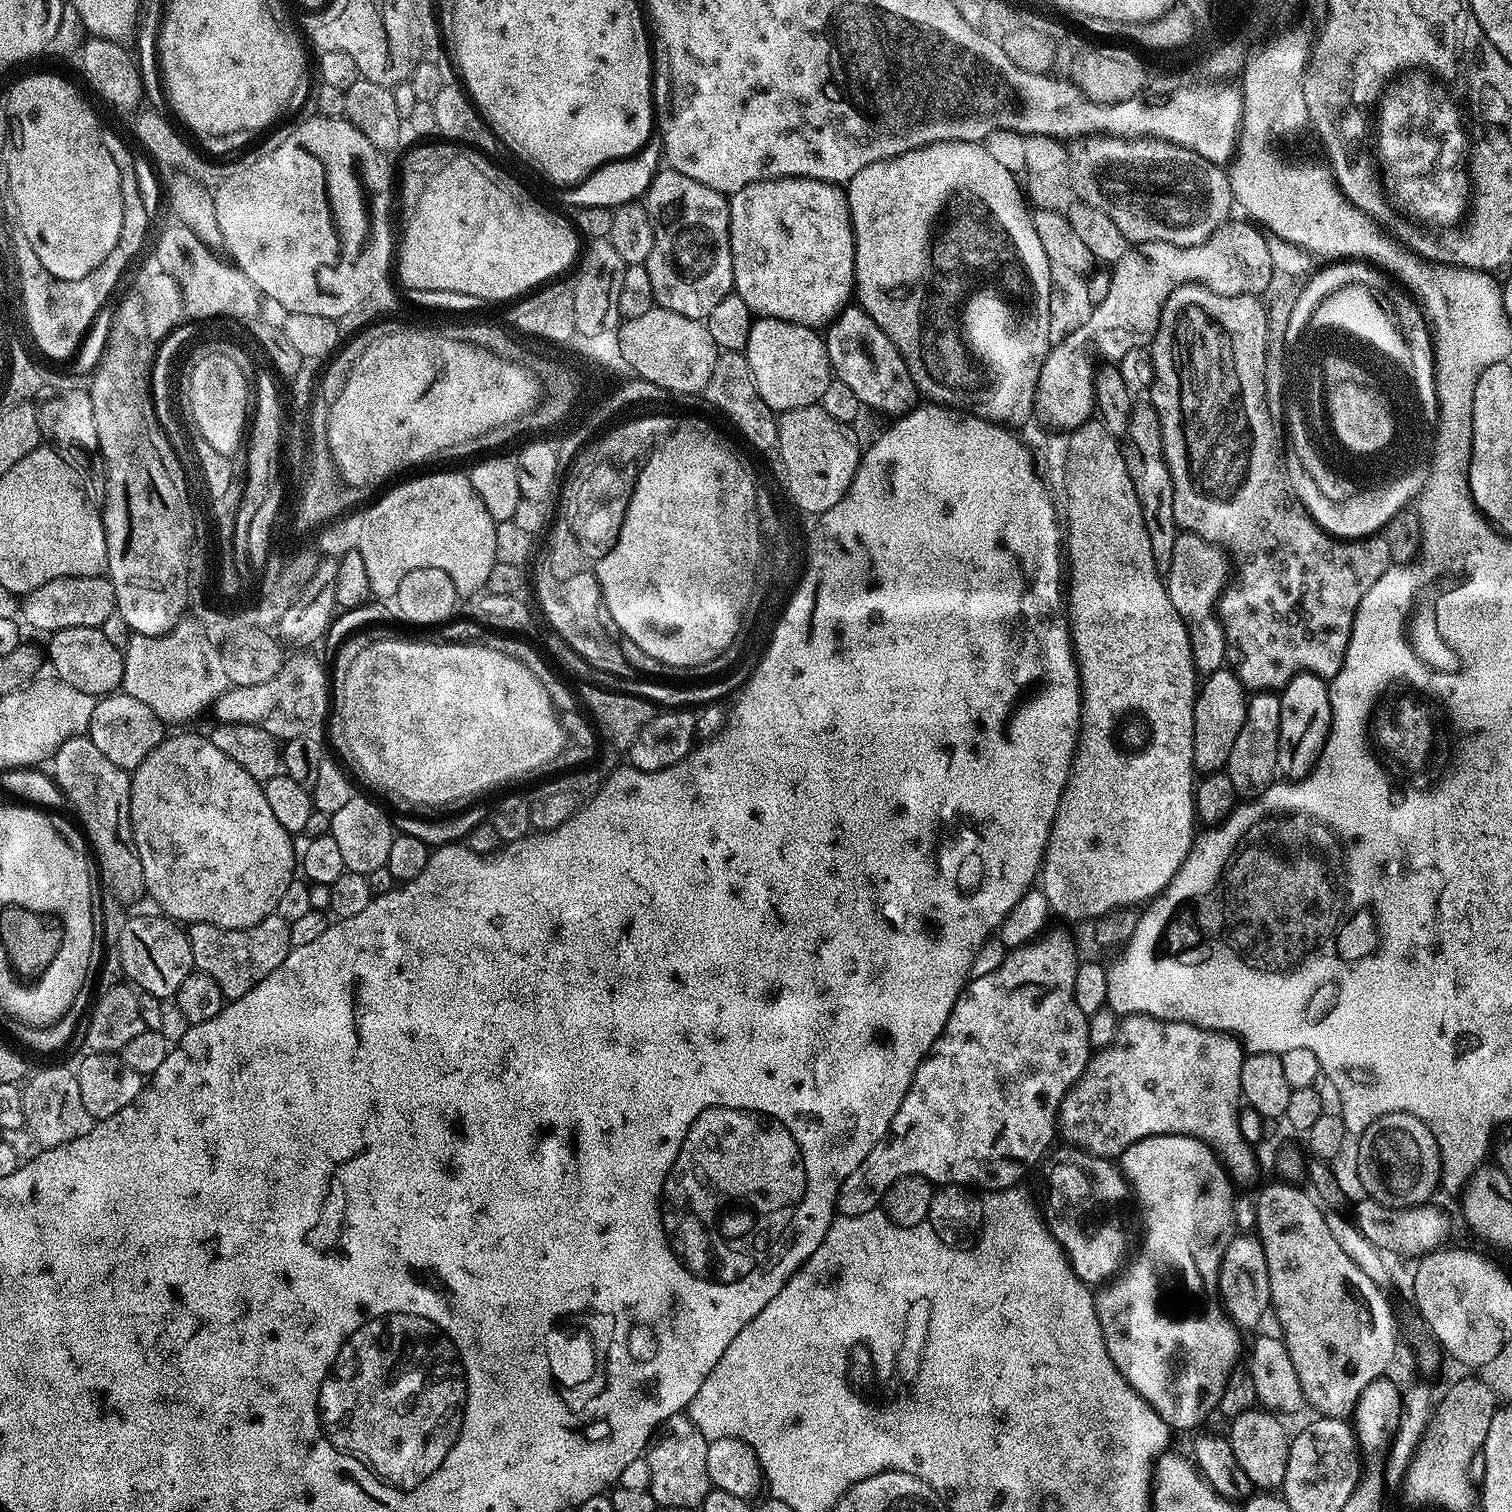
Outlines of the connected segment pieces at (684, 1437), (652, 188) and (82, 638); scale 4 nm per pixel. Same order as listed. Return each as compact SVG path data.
M687 1415L666 1418L656 1430L646 1453L650 1466L648 1493L654 1498L657 1509L692 1508L699 1509L700 1503L712 1488L710 1474L706 1470L706 1454L710 1441L694 1426Z
M667 166L661 167L650 182L646 207L652 220L654 246L646 267L659 307L674 310L674 314L682 314L686 318L707 321L710 310L714 310L714 306L733 291L728 202L729 197L725 193L710 190L710 186L702 186L702 182L694 182L694 178L686 178L686 174L678 174Z
M70 626L70 630L58 630L57 632L51 633L47 637L48 640L48 656L46 652L46 660L52 663L52 668L56 671L56 676L61 680L62 683L65 684L65 689L71 690L73 692L81 692L82 694L90 694L91 696L95 696L97 698L101 696L107 696L119 689L123 682L123 668L124 668L124 653L119 652L114 649L113 644L106 638L106 635L102 633L99 628L87 628L86 626Z

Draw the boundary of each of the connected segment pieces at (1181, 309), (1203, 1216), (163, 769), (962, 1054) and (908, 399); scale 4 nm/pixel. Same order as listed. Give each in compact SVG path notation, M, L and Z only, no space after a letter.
M1183 284L1178 286L1170 294L1170 298L1166 298L1166 302L1162 306L1162 314L1160 315L1160 325L1156 331L1156 337L1152 339L1150 345L1150 353L1152 352L1152 372L1156 375L1156 381L1152 384L1152 396L1150 396L1150 402L1156 407L1156 413L1160 419L1160 429L1162 430L1162 442L1164 443L1164 461L1168 463L1168 469L1170 470L1170 478L1172 479L1172 485L1174 486L1174 518L1177 525L1183 531L1196 532L1202 538L1207 540L1213 540L1216 544L1225 546L1236 560L1241 564L1240 568L1240 581L1229 583L1225 587L1224 595L1221 596L1218 605L1218 615L1224 625L1224 633L1226 634L1226 642L1228 643L1227 659L1240 660L1240 665L1235 665L1234 671L1240 681L1244 683L1245 689L1248 690L1280 690L1287 684L1288 680L1292 676L1296 676L1299 672L1313 672L1316 676L1321 676L1323 680L1331 681L1333 676L1338 674L1338 670L1342 666L1344 661L1344 655L1348 649L1348 643L1350 642L1350 634L1352 633L1352 627L1354 626L1354 618L1356 617L1356 611L1358 606L1362 602L1362 598L1366 598L1366 590L1370 590L1370 586L1374 586L1374 582L1378 582L1378 578L1382 578L1382 574L1393 563L1392 555L1390 554L1390 546L1386 542L1386 538L1382 534L1375 534L1365 536L1363 539L1337 539L1333 535L1329 535L1325 532L1316 522L1313 520L1311 514L1307 512L1302 506L1302 502L1297 500L1293 489L1290 487L1289 481L1286 479L1286 472L1280 469L1280 456L1276 453L1276 436L1278 436L1278 429L1271 424L1270 414L1267 412L1266 398L1264 397L1264 380L1263 380L1263 368L1264 359L1266 358L1266 334L1267 334L1267 312L1264 309L1263 303L1255 296L1223 296L1222 294L1214 294L1214 290L1209 288L1203 288L1200 284Z
M1197 1136L1142 1138L1118 1157L1118 1163L1135 1199L1137 1196L1144 1207L1144 1261L1137 1272L1125 1271L1115 1281L1116 1288L1096 1296L1096 1313L1106 1338L1106 1350L1110 1350L1114 1366L1118 1366L1128 1385L1154 1406L1169 1429L1196 1430L1203 1425L1200 1423L1207 1418L1208 1411L1219 1405L1222 1390L1240 1356L1241 1333L1236 1325L1219 1307L1208 1305L1208 1299L1213 1299L1216 1292L1220 1259L1234 1235L1234 1184L1211 1145Z
M184 732L181 736L169 735L151 754L131 773L132 793L130 794L130 814L132 815L132 837L138 850L138 858L142 858L144 867L144 886L149 897L156 899L156 904L163 915L185 925L213 924L219 928L249 928L262 918L273 915L282 899L286 886L294 878L298 868L298 852L292 849L293 833L290 833L274 819L270 805L266 803L266 794L261 781L250 778L242 766L230 762L218 746L207 735L195 736L192 732Z
M1045 935L1037 942L1032 942L1024 947L1013 949L997 966L993 972L984 972L973 975L960 991L958 1002L954 1002L954 1010L950 1010L950 1018L946 1022L943 1034L934 1042L934 1046L918 1066L918 1070L912 1079L912 1088L902 1098L902 1106L898 1106L898 1114L894 1114L894 1122L890 1122L890 1130L862 1158L858 1170L842 1182L842 1186L836 1191L836 1210L841 1216L857 1216L867 1212L875 1212L881 1207L884 1196L903 1176L925 1176L933 1185L961 1184L974 1186L977 1184L981 1190L1010 1188L1019 1185L1027 1168L1032 1168L1044 1156L1044 1151L1052 1144L1052 1135L1057 1135L1058 1121L1060 1119L1060 1104L1063 1103L1068 1092L1076 1085L1078 1078L1084 1073L1084 1067L1090 1059L1088 1047L1088 1017L1078 1010L1078 1002L1074 1002L1074 974L1078 957L1072 953L1072 948L1060 936Z
M841 308L827 325L823 338L835 379L846 382L846 386L850 386L854 394L858 394L865 409L889 412L889 417L896 418L917 403L916 384L910 378L910 370L906 370L902 354L894 346L894 342L886 338L878 322L874 322L874 318L870 318L870 314L866 314L863 308Z

